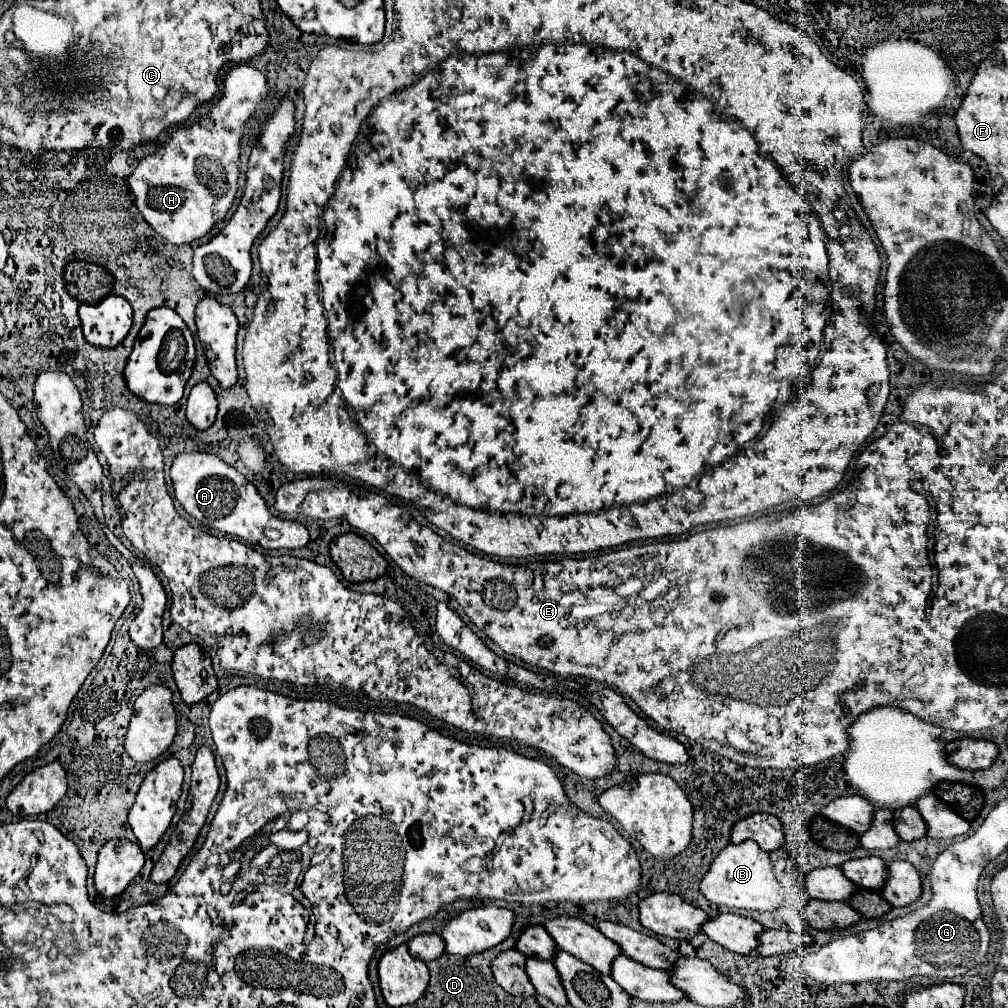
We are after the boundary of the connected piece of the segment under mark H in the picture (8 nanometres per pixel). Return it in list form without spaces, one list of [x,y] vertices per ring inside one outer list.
[[[248,64],[234,66],[224,78],[224,94],[216,106],[190,128],[176,130],[170,140],[152,156],[140,160],[138,168],[128,178],[130,190],[136,196],[136,206],[144,220],[156,230],[160,238],[170,244],[190,244],[204,238],[216,226],[216,212],[228,212],[236,198],[238,178],[240,178],[240,142],[244,126],[258,108],[258,104],[268,96],[268,82],[264,74]]]

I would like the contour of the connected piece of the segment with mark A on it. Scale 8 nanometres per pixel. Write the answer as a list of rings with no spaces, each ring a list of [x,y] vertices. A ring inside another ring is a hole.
[[[182,452],[174,460],[170,476],[174,482],[176,500],[208,530],[218,530],[264,550],[300,550],[310,542],[310,534],[300,522],[272,516],[258,490],[236,468],[224,464],[218,456],[206,452]]]

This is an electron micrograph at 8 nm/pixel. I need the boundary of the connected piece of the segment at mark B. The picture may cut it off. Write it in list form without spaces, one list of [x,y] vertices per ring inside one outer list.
[[[746,840],[742,844],[728,844],[724,850],[720,850],[700,882],[700,892],[706,896],[706,900],[710,900],[716,906],[764,912],[776,910],[784,898],[782,888],[774,878],[768,852],[760,850],[754,840]]]

